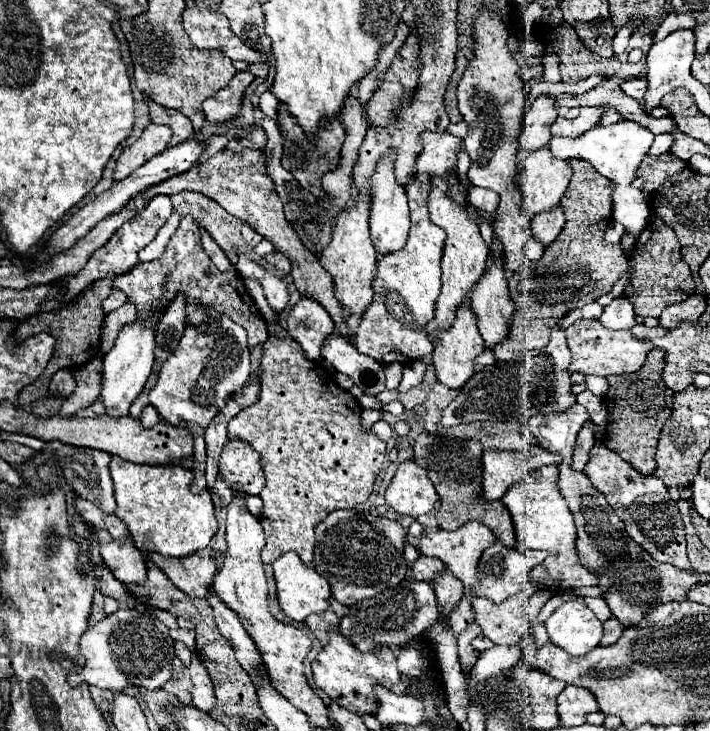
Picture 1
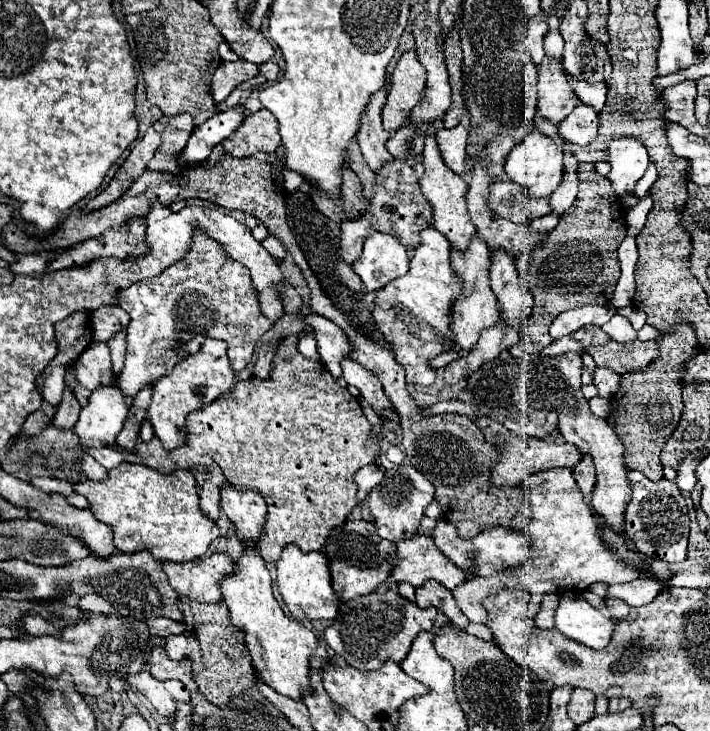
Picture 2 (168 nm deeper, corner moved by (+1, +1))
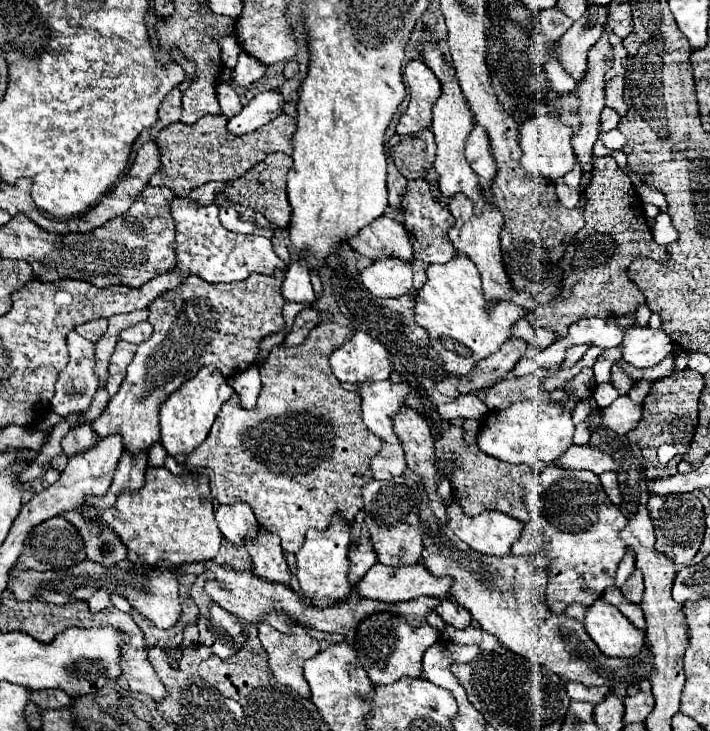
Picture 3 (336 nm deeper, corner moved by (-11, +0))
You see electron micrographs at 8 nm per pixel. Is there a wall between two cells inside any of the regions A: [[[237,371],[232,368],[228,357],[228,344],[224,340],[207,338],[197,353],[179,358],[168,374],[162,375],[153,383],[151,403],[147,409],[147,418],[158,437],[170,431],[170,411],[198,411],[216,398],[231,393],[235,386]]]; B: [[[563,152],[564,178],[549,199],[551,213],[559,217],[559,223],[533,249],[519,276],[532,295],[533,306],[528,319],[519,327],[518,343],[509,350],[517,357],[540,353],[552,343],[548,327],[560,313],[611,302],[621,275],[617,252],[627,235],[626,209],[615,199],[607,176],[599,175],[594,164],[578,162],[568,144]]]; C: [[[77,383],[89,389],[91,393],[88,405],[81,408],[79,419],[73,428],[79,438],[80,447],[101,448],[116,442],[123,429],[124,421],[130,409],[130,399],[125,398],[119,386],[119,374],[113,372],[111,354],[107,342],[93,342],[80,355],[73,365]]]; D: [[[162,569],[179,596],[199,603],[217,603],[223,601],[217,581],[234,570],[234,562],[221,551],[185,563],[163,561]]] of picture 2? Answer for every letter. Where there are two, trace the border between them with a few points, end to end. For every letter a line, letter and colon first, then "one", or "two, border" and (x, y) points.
A: one
B: two, border (578, 162), (575, 170), (578, 180), (577, 193), (571, 205), (559, 218)
C: two, border (114, 373), (106, 383), (100, 384), (92, 392)
D: one

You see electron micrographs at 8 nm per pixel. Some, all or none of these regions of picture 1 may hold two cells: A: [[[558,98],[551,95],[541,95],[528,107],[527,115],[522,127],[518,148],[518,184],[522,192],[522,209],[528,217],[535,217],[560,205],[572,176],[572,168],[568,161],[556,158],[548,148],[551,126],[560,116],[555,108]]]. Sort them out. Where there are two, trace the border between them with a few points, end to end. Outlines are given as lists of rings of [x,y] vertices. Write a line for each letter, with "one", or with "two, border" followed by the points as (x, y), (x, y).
A: two, border (547, 147), (538, 146), (532, 150), (525, 157), (519, 170)

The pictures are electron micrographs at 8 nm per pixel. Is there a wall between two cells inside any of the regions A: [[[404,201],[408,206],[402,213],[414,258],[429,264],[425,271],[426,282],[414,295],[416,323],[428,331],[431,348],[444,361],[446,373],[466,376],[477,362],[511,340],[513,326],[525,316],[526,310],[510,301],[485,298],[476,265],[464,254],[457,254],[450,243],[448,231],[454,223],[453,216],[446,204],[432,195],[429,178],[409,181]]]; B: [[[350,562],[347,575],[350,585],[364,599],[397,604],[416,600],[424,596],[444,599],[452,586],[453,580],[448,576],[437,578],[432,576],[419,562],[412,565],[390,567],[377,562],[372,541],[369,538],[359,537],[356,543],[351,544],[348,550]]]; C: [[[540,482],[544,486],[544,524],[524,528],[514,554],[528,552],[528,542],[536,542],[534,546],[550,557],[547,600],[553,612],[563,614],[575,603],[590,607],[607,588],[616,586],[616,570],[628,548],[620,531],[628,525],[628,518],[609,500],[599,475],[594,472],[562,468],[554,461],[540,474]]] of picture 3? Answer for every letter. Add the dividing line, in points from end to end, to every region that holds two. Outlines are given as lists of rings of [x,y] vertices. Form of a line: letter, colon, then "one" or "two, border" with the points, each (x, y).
A: two, border (457, 254), (447, 262), (429, 264)
B: two, border (377, 562), (364, 574), (353, 585)
C: one

